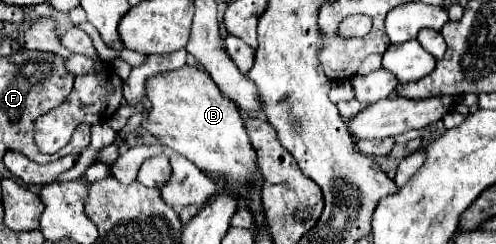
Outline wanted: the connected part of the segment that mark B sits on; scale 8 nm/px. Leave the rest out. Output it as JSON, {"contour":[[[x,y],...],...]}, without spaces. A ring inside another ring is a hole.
{"contour":[[[191,65],[157,73],[145,81],[145,95],[153,103],[153,109],[141,123],[141,129],[149,131],[161,145],[187,157],[209,175],[223,175],[227,187],[237,187],[239,193],[251,201],[251,211],[255,215],[253,225],[265,225],[259,195],[261,175],[255,149],[247,137],[235,103],[221,93],[209,73]]]}

